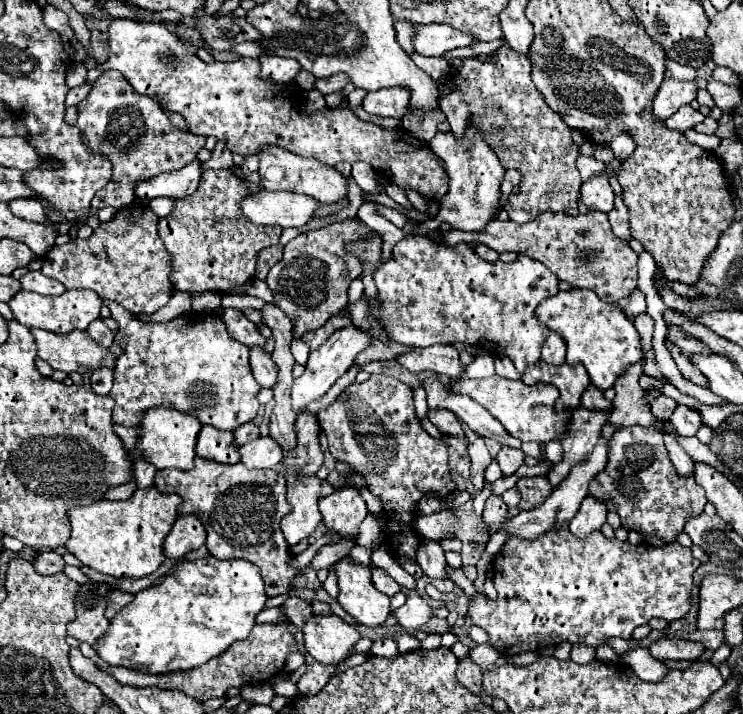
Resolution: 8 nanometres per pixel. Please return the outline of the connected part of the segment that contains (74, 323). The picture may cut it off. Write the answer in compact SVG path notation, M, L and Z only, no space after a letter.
M20 290L20 294L16 294L16 298L12 298L12 302L8 302L14 318L28 326L28 328L44 328L44 330L50 330L50 332L58 332L58 334L68 334L70 330L86 330L86 326L100 318L100 306L102 306L102 300L98 298L96 292L92 290L66 290L64 294L60 296L40 296L40 294L34 294L34 292L26 292L26 290Z

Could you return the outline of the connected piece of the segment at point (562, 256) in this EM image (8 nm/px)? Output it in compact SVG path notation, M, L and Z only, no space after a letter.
M544 212L538 218L534 218L532 222L526 224L516 224L512 220L502 222L502 220L494 220L488 222L486 230L476 234L476 232L460 232L460 230L448 230L444 232L444 238L440 240L444 244L458 244L458 242L480 242L486 244L498 252L516 252L516 254L524 254L524 256L532 256L538 262L542 262L548 270L552 270L560 280L568 282L572 288L588 288L592 292L596 292L602 300L606 302L616 302L622 296L622 288L632 290L638 286L638 270L636 270L636 252L628 246L626 240L614 236L612 228L610 228L610 220L606 212L588 212L588 214L580 214L578 218L570 218L566 214L554 214L554 212Z

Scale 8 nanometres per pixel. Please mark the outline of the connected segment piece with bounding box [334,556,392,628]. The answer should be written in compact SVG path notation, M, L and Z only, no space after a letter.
M344 556L334 564L334 570L340 588L338 604L364 626L376 628L384 624L392 612L390 598L372 586L370 566L358 564L350 556Z

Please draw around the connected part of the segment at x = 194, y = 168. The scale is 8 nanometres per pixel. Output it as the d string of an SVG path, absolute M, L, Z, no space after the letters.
M196 158L188 162L188 166L172 172L172 174L158 174L152 180L140 182L136 188L136 196L144 200L152 200L156 196L168 198L184 198L196 190L202 178L202 162Z

